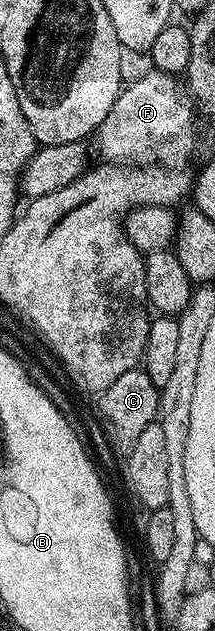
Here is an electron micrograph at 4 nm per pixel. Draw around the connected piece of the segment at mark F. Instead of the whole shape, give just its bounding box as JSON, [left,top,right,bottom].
[96,70,196,165]

